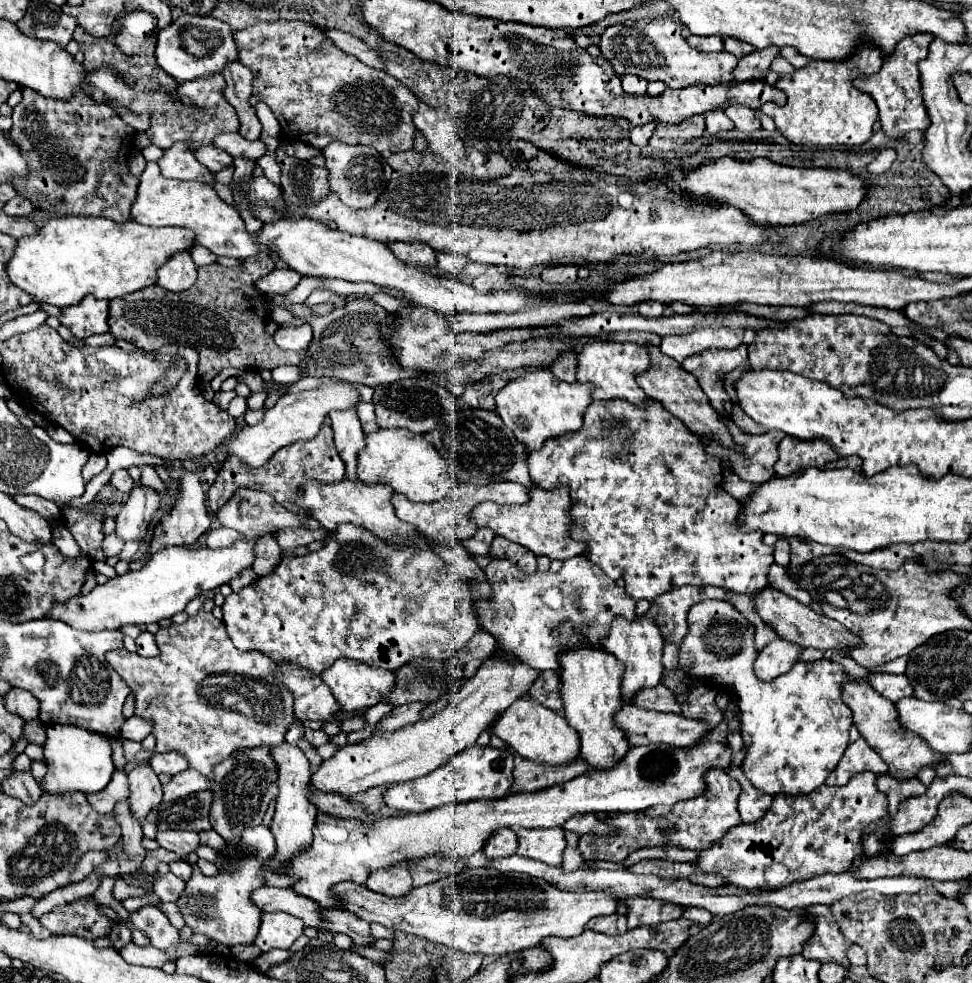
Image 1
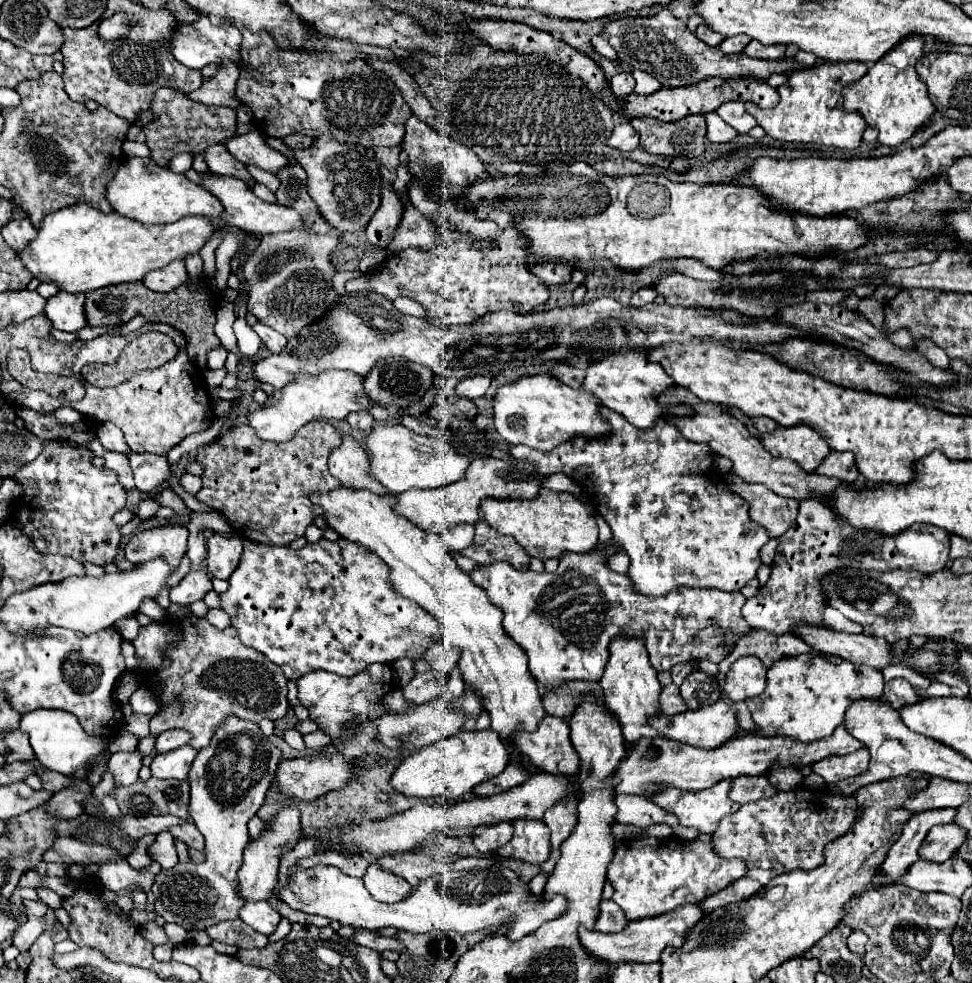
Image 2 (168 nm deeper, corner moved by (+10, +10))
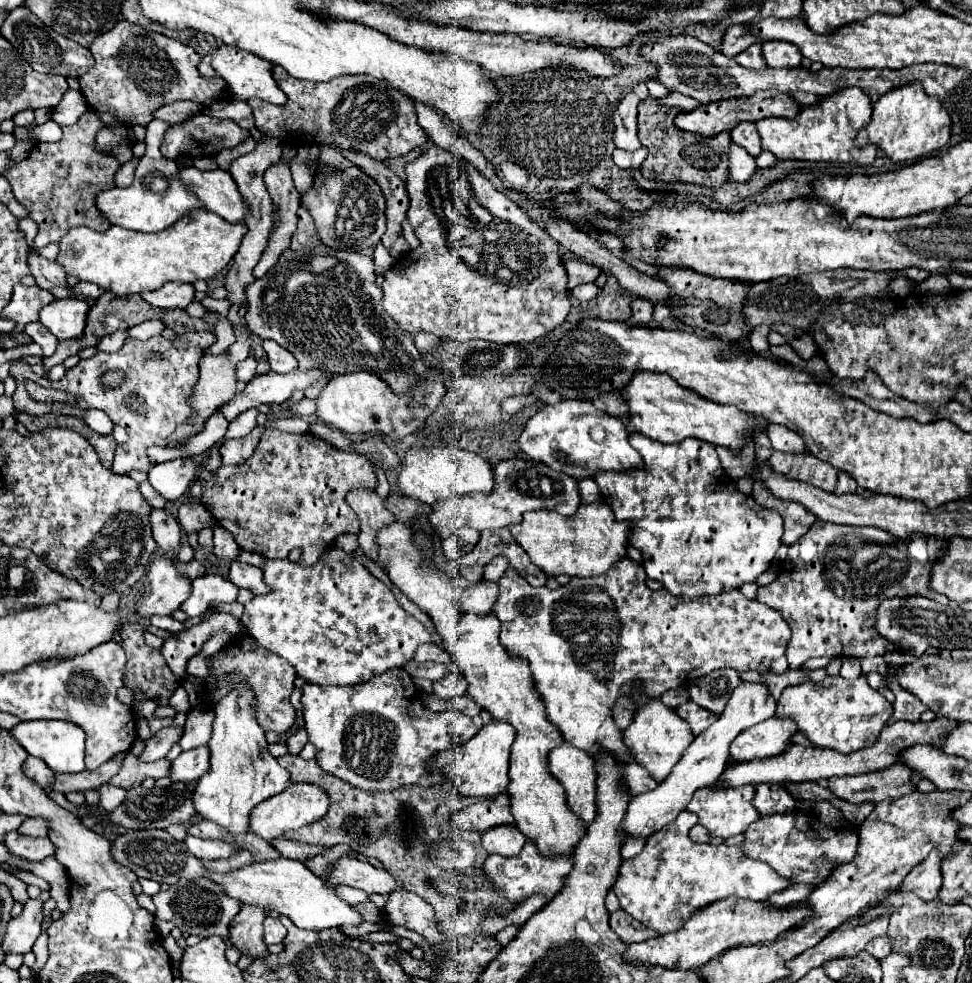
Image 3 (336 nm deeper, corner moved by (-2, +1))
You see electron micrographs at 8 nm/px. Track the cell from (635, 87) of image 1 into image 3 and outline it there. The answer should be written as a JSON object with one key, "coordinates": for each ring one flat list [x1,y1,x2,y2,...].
{"coordinates":[[629,92,619,102,619,108,613,114,613,122,615,122,613,142,615,142,615,148,619,150,633,152,641,148,641,142,637,138,637,104,639,104,639,98,633,92]]}

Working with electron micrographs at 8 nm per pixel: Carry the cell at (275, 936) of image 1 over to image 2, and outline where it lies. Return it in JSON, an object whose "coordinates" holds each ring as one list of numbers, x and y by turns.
{"coordinates":[[249,901,249,903,245,903,239,917,249,927,253,927,255,931,259,931,263,935,271,935,281,921,281,915,271,907,269,901]]}

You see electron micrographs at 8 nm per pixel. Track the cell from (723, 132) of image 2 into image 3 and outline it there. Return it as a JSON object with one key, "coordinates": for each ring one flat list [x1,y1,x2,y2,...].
{"coordinates":[[731,144,729,150,729,170,731,170,731,180,733,182,749,182,751,176,755,174,755,158,749,158,749,154,745,154,745,150,741,150,739,146]]}

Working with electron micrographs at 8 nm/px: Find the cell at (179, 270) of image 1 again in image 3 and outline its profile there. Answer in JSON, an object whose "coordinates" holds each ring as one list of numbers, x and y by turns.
{"coordinates":[[165,282,161,288,153,290,153,292,143,292,143,300,153,306,153,308,163,308,163,310,171,310,171,308,187,308,193,300,193,286,191,284,183,284,183,282]]}

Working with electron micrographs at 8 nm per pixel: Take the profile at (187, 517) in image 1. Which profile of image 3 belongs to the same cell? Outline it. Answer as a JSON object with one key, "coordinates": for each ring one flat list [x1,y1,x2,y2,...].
{"coordinates":[[155,558,149,566,145,588,135,602,135,612,141,618,153,614,171,616,191,594,191,580,183,578,171,558]]}

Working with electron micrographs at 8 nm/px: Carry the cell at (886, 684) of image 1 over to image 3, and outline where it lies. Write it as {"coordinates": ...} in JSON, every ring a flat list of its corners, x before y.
{"coordinates":[[891,676,887,678,889,688,895,694,895,704,893,704,893,716,889,718,889,724,897,722,897,720,909,720,909,722,917,722,921,712,925,710,923,702,917,696,911,696,907,690,903,690,897,680,893,680]]}

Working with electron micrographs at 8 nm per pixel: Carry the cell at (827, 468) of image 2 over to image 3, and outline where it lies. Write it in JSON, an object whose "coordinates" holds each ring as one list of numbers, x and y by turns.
{"coordinates":[[839,472,839,482,837,482,835,492,841,496,841,494,861,494,861,492,865,492,865,490,861,490,861,488,857,486,857,482,853,482,853,480,849,478,849,474]]}

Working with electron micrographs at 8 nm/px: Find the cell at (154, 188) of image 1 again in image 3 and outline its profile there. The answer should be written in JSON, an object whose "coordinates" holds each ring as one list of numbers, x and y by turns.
{"coordinates":[[153,120,147,126,147,138,145,138,147,150,145,150,145,156,137,164,135,180,131,186,127,186,127,188,115,186,111,190,105,190,103,194,97,194,97,210,113,226,121,226,121,228,137,230,137,232,159,232,159,230,169,228,173,222,177,222,177,218,181,218,189,210,201,208,201,202,197,202,197,196,193,192,185,190,185,186,181,186,181,182,177,182,175,162,165,158,159,152,159,144,169,126,171,124,167,124,163,120]]}

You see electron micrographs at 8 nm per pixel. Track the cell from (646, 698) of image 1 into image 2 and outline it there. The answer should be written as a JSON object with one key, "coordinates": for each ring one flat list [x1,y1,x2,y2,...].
{"coordinates":[[667,685,661,689,661,695,659,695,659,709,663,715,677,715,677,713,683,713,687,711,687,705,681,701,681,695,679,695,679,687,677,685]]}

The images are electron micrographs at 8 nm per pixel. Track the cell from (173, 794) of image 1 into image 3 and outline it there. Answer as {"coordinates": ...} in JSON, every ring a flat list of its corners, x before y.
{"coordinates":[[197,746,181,752,171,764,173,782,199,780,209,770,209,746]]}

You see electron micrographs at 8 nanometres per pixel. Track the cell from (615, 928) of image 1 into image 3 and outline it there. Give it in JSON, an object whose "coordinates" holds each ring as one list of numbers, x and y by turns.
{"coordinates":[[617,910,611,914,611,928,613,932,625,942,625,944,633,944,633,942,645,942,649,938,659,936,655,930,649,930,647,926,643,926,639,920,631,918,629,914,625,914,623,910]]}

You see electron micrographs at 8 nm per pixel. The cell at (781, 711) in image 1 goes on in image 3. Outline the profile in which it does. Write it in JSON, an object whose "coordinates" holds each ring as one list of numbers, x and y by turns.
{"coordinates":[[827,676,823,682,805,682,785,688,777,702,777,716,787,716,797,722,799,730,817,746,833,748,837,752,855,752,867,748,877,740,877,734,893,714,893,706,873,690,867,680,845,680,841,676]]}

